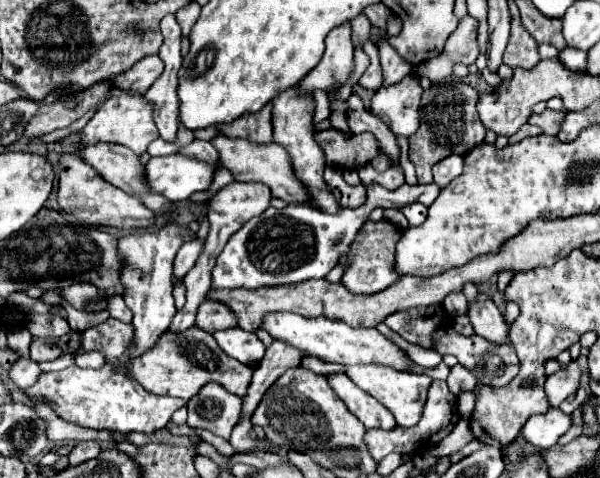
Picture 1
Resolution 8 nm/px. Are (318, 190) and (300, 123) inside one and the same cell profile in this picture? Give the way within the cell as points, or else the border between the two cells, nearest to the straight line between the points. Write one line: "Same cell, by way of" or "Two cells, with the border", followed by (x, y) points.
Same cell, by way of (315, 181)

